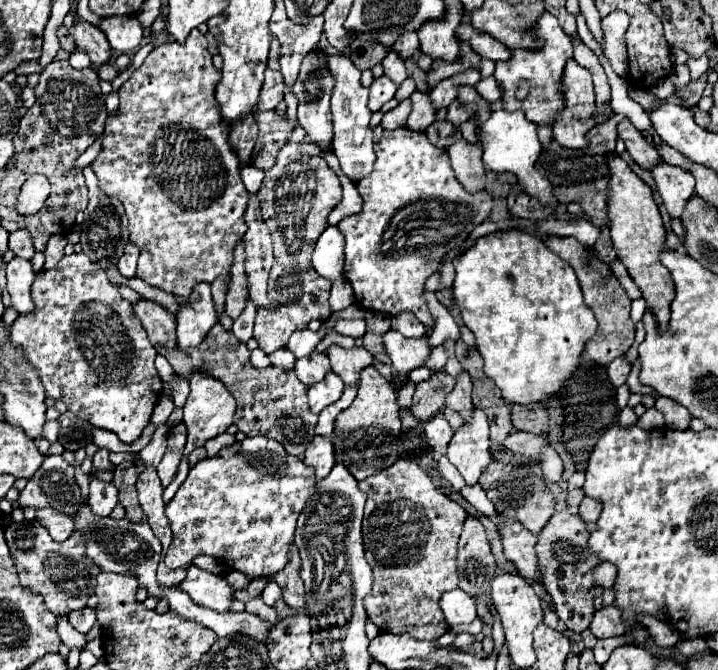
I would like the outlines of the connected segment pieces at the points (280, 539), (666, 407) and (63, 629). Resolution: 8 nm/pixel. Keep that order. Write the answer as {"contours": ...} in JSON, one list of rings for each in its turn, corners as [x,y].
{"contours":[[[[254,436],[224,446],[216,456],[200,460],[190,468],[188,478],[178,488],[176,496],[166,504],[166,516],[174,540],[164,558],[168,568],[182,568],[192,564],[198,554],[214,556],[234,570],[244,572],[250,578],[268,578],[282,570],[288,562],[288,552],[294,544],[294,530],[306,500],[314,494],[316,478],[314,470],[300,458],[288,454],[282,444],[266,436]]],[[[658,396],[656,398],[656,408],[664,414],[664,420],[666,420],[666,426],[668,428],[674,428],[674,430],[686,430],[690,426],[690,412],[680,406],[678,402],[670,400],[670,398],[662,398]]],[[[60,616],[60,618],[58,618],[58,634],[60,634],[62,642],[64,642],[68,648],[72,648],[72,646],[78,646],[78,648],[80,648],[80,646],[86,644],[84,636],[70,626],[70,622],[68,622],[66,616]]]]}

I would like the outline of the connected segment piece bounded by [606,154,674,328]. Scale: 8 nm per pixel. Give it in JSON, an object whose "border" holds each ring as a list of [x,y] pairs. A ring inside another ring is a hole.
{"border":[[[618,154],[606,156],[606,162],[610,168],[610,188],[606,206],[608,206],[608,228],[614,250],[620,262],[628,268],[632,280],[642,290],[642,296],[648,308],[656,314],[658,324],[666,328],[670,320],[670,302],[674,300],[674,282],[668,268],[664,268],[658,258],[658,252],[664,248],[664,232],[666,232],[658,206],[654,202],[650,186],[642,182],[638,174],[632,172],[632,168]]]}

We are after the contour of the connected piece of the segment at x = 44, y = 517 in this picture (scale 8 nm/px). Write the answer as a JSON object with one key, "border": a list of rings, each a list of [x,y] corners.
{"border":[[[50,508],[38,510],[36,520],[40,520],[48,528],[50,536],[59,542],[65,541],[66,537],[69,537],[74,531],[73,524],[66,514],[60,514],[60,512],[50,510]]]}

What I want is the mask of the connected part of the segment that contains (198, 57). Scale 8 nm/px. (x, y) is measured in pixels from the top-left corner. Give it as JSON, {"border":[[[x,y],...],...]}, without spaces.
{"border":[[[198,30],[190,32],[184,44],[164,42],[156,46],[144,64],[120,86],[120,106],[114,114],[108,114],[100,136],[102,150],[90,164],[98,176],[100,190],[106,196],[116,194],[124,204],[130,222],[130,242],[140,248],[138,278],[182,298],[188,298],[198,282],[214,282],[230,268],[234,244],[246,232],[244,208],[248,190],[240,178],[238,156],[228,144],[230,128],[226,128],[214,98],[218,80],[220,72],[206,50],[204,34]]]}

